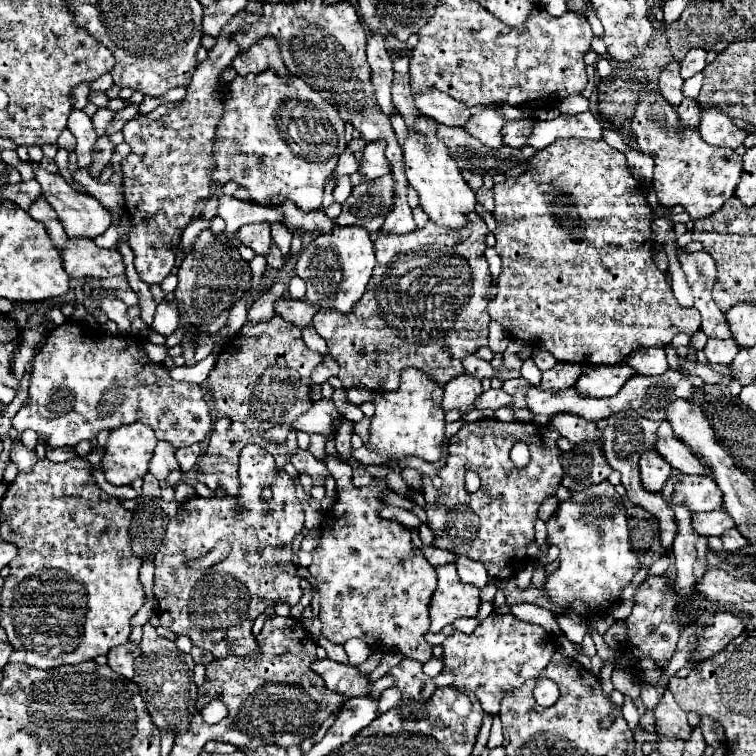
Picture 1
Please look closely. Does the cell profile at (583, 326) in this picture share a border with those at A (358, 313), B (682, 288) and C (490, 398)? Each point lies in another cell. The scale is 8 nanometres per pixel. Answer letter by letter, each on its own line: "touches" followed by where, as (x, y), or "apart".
A: touches (488, 312)
B: touches (677, 299)
C: apart

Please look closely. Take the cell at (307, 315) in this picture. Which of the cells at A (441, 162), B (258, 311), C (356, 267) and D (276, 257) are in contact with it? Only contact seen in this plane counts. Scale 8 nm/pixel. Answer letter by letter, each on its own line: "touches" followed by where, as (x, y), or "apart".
A: apart
B: touches (275, 301)
C: touches (311, 303)
D: apart

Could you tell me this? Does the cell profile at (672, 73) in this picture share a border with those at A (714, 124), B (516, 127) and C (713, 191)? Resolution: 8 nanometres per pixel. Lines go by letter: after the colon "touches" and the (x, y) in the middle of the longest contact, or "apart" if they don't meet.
A: apart
B: apart
C: touches (665, 99)

